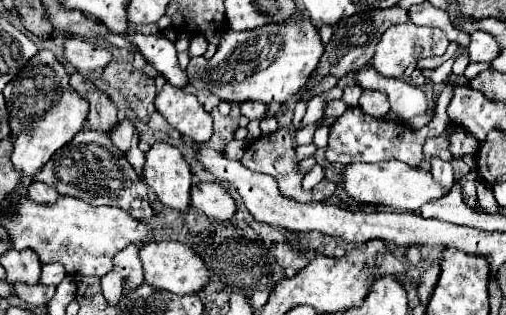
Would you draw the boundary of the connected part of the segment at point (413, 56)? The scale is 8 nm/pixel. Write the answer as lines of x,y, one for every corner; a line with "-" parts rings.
405,22
401,26
391,26
389,30
385,30
385,34
381,36
375,56
371,58
371,66
381,74
381,76
389,76
389,78
401,78
405,68
409,64
415,64
421,58
427,56
441,56
449,46
449,40
445,38
445,34
437,28
427,28
427,26
415,26
413,22

